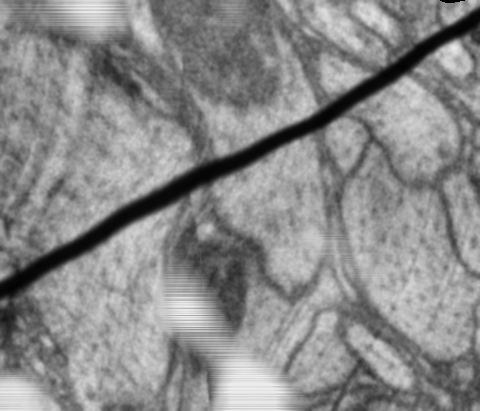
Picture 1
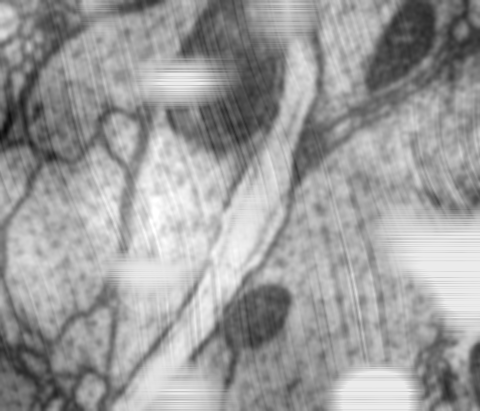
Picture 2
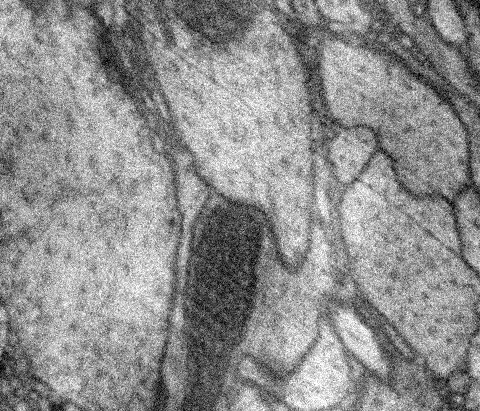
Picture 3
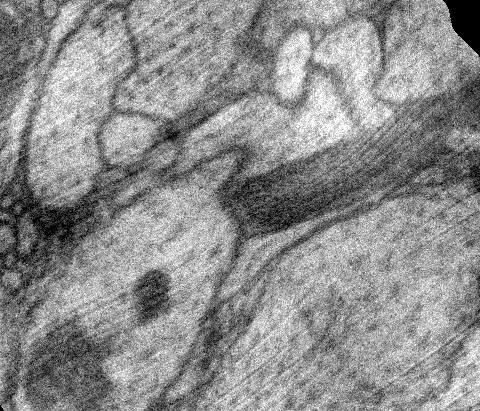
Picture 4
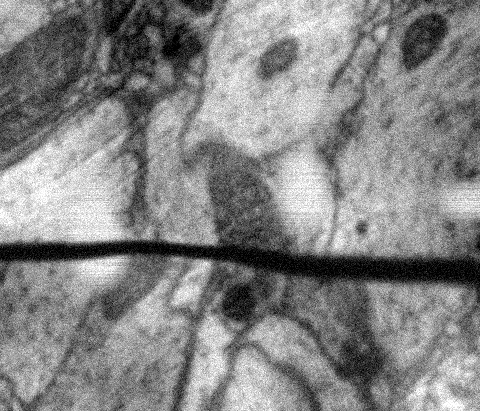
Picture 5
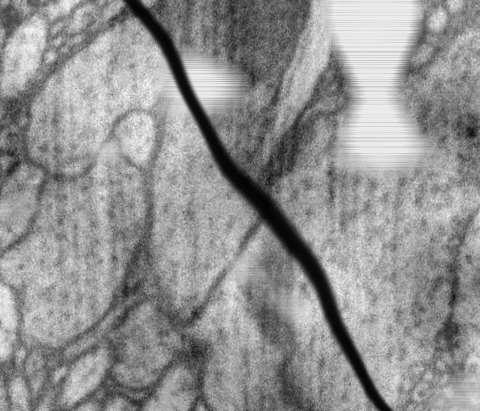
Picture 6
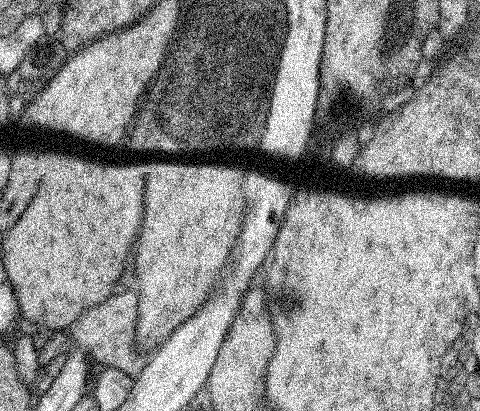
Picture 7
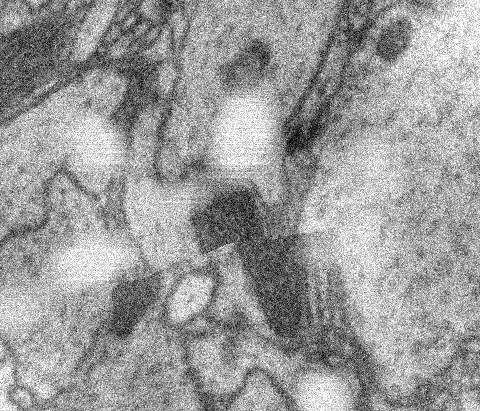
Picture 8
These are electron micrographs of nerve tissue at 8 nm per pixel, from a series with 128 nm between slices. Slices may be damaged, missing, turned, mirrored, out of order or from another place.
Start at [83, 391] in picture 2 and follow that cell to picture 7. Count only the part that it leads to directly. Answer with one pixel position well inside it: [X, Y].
[112, 388]

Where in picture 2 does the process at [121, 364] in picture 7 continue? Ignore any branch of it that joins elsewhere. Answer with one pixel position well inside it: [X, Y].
[88, 344]

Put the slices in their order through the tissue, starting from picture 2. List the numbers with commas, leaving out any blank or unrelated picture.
2, 7, 6, 1, 3, 4, 8, 5

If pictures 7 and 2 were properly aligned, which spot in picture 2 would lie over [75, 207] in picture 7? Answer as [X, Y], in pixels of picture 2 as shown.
[60, 231]

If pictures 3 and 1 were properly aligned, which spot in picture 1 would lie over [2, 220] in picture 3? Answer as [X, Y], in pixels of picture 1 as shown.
[13, 226]

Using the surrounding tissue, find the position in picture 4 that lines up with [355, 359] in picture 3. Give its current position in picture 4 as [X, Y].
[315, 12]

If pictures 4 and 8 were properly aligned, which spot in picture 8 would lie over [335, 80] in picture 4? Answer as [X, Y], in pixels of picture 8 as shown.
[215, 335]

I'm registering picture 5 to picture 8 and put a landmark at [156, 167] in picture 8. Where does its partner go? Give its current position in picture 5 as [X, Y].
[180, 187]

